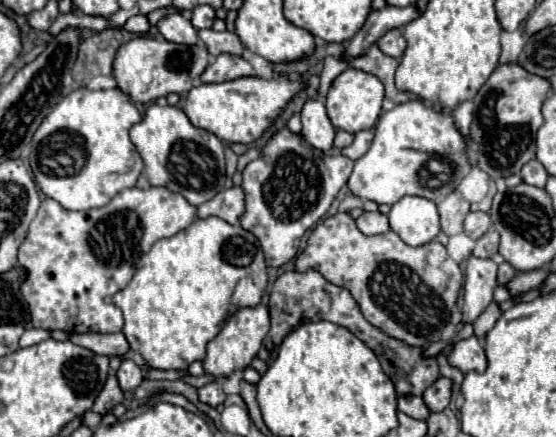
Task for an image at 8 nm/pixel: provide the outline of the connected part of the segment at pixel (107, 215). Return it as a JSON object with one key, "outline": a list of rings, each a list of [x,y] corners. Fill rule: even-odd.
{"outline":[[[126,188],[120,190],[106,206],[86,210],[86,212],[70,212],[64,210],[58,202],[46,198],[30,224],[28,236],[24,238],[18,250],[18,262],[28,270],[28,278],[22,284],[22,296],[30,306],[32,326],[54,330],[60,328],[64,332],[102,332],[114,334],[124,326],[122,312],[112,304],[112,296],[118,290],[124,290],[126,284],[134,276],[134,264],[140,254],[146,254],[154,242],[174,236],[190,222],[196,220],[196,208],[186,202],[180,194],[174,194],[166,188],[148,190]]]}

